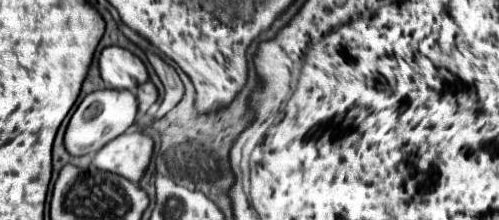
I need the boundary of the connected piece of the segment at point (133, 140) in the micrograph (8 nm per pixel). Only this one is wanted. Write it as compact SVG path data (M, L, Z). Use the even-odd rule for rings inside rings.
M125 132L105 144L93 164L99 170L119 174L131 182L139 182L149 166L153 154L153 140L143 132Z

